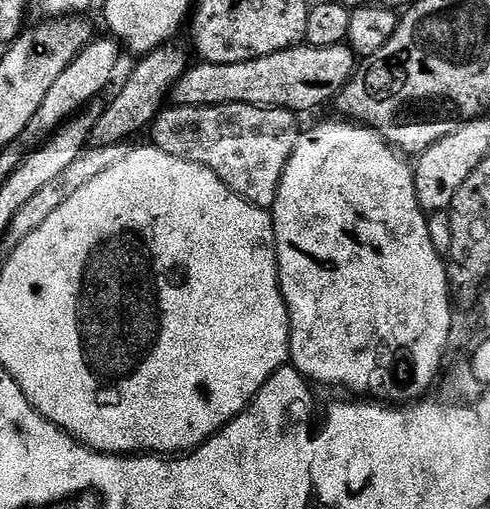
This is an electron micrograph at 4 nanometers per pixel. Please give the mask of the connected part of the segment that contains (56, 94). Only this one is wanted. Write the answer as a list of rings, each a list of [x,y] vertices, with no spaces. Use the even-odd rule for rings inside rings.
[[[94,39],[89,45],[84,46],[72,59],[70,65],[60,73],[59,78],[48,89],[43,102],[40,103],[39,110],[29,120],[28,127],[20,138],[21,144],[33,146],[49,138],[70,119],[68,117],[72,113],[90,102],[109,85],[118,65],[120,45],[114,39],[107,40]]]

